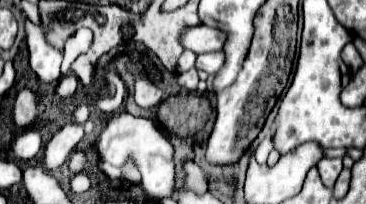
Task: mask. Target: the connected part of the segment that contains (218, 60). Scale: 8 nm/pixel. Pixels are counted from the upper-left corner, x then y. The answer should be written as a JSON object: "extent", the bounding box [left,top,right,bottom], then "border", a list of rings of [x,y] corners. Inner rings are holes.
{"extent":[196,53,224,75],"border":[[[204,53],[196,59],[196,69],[204,69],[210,75],[216,75],[224,67],[224,53]]]}

